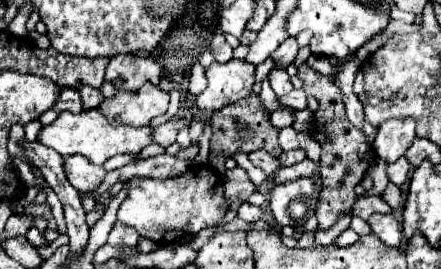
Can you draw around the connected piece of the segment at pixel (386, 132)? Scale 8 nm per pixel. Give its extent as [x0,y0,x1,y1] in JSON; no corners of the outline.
[374,118,416,162]

